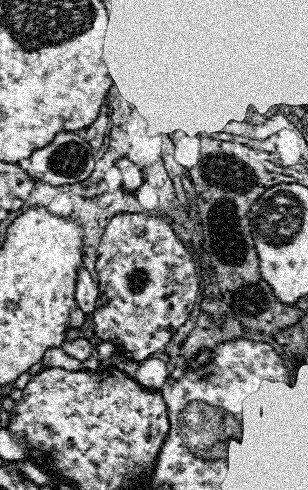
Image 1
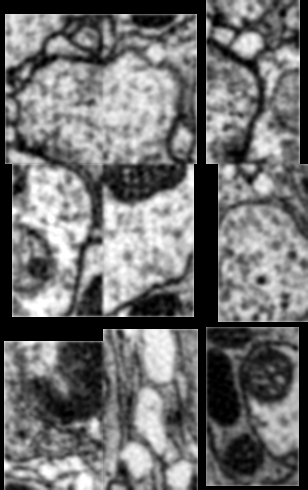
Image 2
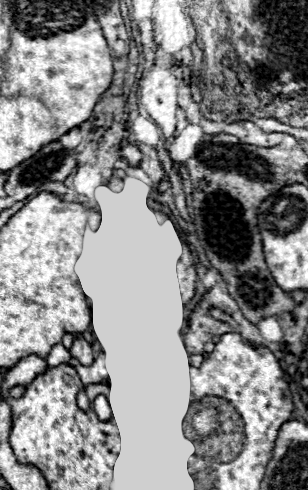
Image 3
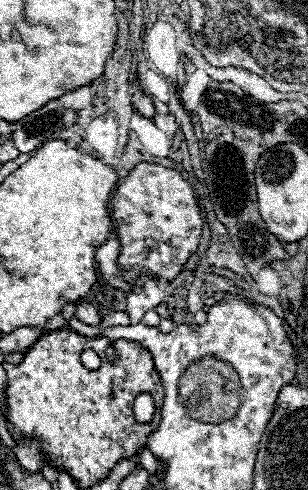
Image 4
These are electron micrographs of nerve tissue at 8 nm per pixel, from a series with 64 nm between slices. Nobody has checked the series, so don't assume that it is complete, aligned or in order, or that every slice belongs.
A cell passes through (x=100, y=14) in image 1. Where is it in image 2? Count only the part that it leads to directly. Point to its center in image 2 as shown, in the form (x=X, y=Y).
(x=129, y=218)

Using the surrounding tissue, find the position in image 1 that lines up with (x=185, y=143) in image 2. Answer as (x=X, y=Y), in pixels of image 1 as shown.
(x=91, y=295)

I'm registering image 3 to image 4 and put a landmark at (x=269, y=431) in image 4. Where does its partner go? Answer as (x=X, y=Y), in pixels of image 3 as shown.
(x=270, y=467)

